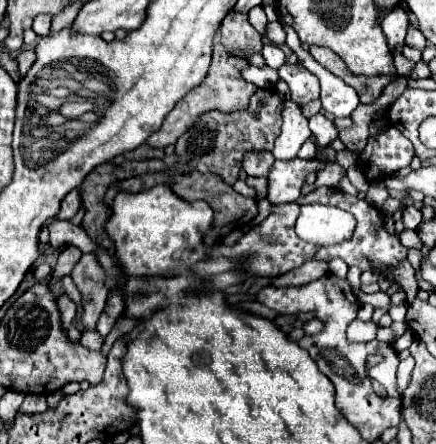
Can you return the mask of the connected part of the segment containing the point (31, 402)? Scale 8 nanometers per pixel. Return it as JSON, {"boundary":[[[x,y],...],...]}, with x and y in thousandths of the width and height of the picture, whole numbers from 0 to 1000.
{"boundary":[[[67,887],[67,892],[57,892],[57,901],[53,901],[53,910],[48,910],[44,923],[57,928],[57,932],[99,928],[99,923],[108,923],[108,901],[94,887]]]}

